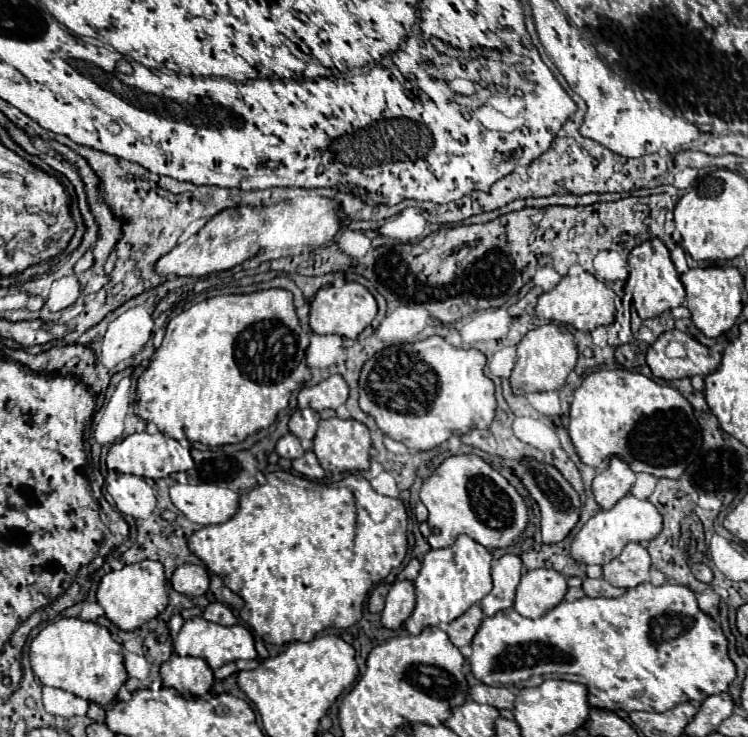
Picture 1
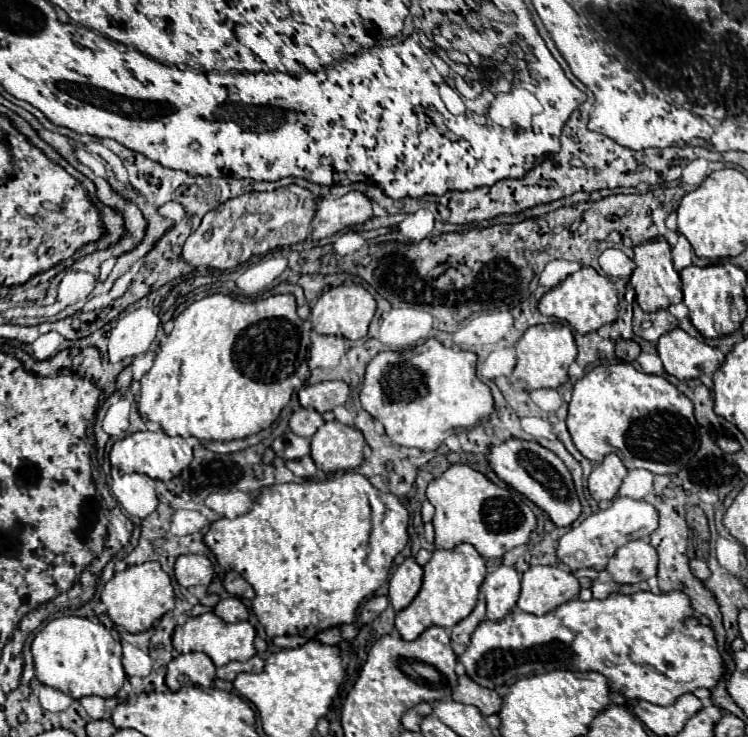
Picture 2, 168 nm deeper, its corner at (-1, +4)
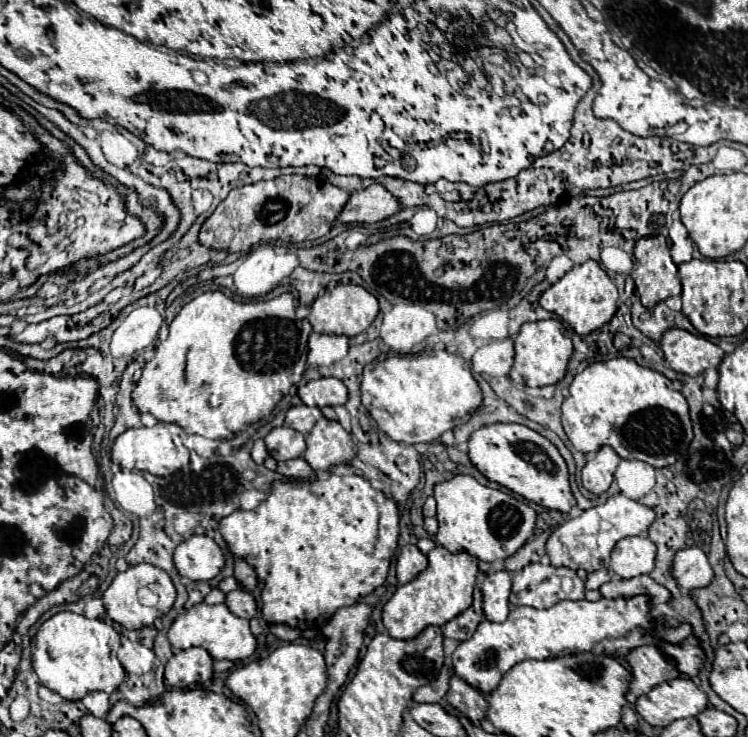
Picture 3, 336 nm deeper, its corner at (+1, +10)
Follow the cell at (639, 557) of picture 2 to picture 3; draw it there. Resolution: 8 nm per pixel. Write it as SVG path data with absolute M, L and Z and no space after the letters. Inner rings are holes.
M647 536L623 538L611 552L611 570L619 578L649 574L655 566L655 544Z

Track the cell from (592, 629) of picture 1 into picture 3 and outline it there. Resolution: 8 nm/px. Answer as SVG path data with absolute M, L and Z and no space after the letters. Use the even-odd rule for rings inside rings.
M633 596L633 598L601 598L599 602L589 600L561 600L551 608L537 610L531 606L515 606L511 608L505 622L495 624L483 620L475 634L461 642L453 652L453 672L473 686L477 692L487 696L497 688L503 674L523 660L547 660L577 652L593 652L593 654L609 654L609 656L625 656L629 650L643 644L659 644L663 652L677 662L677 668L683 678L693 678L699 674L705 662L705 654L699 648L699 640L689 636L683 644L671 646L649 634L653 628L653 620L649 616L649 596Z

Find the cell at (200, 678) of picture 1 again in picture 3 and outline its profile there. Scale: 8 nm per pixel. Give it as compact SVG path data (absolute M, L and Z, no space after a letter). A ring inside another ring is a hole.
M203 648L181 650L165 666L167 688L187 688L191 684L207 685L212 679L213 658L209 658L209 652L205 652Z

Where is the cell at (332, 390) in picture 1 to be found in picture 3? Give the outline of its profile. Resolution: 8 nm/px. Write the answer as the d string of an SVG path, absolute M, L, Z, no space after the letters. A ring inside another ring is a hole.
M337 378L311 380L305 386L298 387L297 395L309 407L325 408L347 402L347 388Z

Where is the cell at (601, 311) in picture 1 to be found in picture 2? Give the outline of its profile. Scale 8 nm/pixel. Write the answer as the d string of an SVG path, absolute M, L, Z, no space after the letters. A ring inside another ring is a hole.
M581 268L579 272L567 276L561 284L545 292L539 300L539 312L543 316L555 316L575 328L579 334L589 334L603 324L611 324L617 320L617 290L615 284L601 276L595 268Z

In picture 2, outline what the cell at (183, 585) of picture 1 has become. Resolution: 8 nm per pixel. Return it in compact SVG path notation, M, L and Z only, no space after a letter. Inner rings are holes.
M199 554L179 556L175 562L175 578L181 586L209 586L213 578L213 564Z

